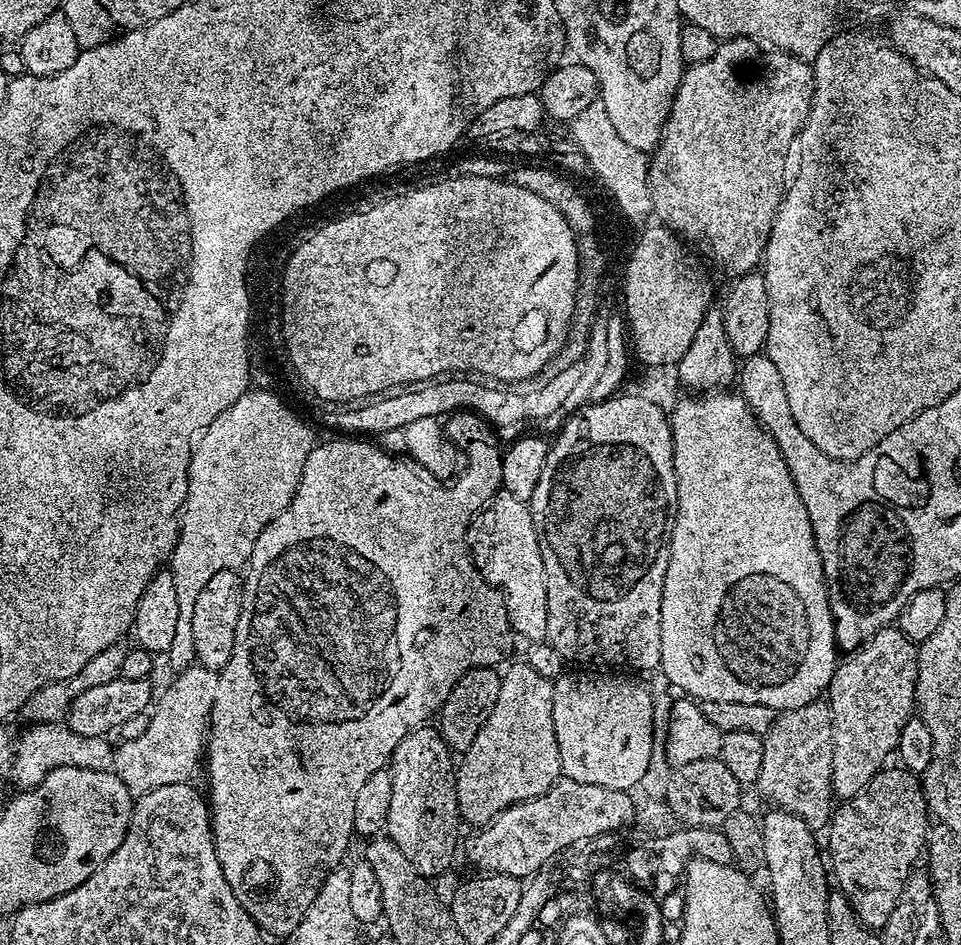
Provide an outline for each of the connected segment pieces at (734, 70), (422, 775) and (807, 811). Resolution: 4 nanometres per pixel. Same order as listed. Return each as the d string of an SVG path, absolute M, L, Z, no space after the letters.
M734 36L725 39L717 43L713 56L697 64L688 64L684 69L684 77L680 80L676 97L672 99L672 108L668 111L660 140L652 149L648 161L648 189L652 195L652 211L655 219L697 249L704 248L708 244L708 252L712 255L713 262L718 267L732 272L733 277L743 276L745 272L753 271L764 259L764 248L772 233L772 222L776 218L781 202L784 201L786 177L790 172L788 151L791 148L793 151L799 134L804 129L804 123L808 121L815 90L816 76L812 72L812 64L809 61L793 56L783 48L765 46L759 39L751 36Z
M421 726L419 728L412 729L408 732L400 742L395 750L392 751L392 758L390 761L390 771L392 773L392 785L390 786L390 814L388 815L388 826L386 829L386 836L394 842L394 845L398 846L399 850L405 854L408 862L413 864L423 876L429 878L435 878L440 876L448 867L452 864L452 859L455 858L456 852L458 856L458 844L456 848L456 835L460 832L460 824L462 825L462 817L460 815L460 808L456 804L456 774L454 771L454 753L449 748L448 743L444 741L444 735L440 732L439 727L436 726Z
M817 702L789 708L777 715L772 729L764 737L762 774L755 787L776 808L805 820L812 828L829 823L834 815L832 795L832 710L827 703Z

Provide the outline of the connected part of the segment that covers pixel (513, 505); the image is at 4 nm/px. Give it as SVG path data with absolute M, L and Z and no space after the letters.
M503 490L496 493L487 504L484 505L482 511L479 513L480 517L480 527L478 529L479 535L482 534L484 537L478 540L480 549L478 554L474 558L474 563L477 568L480 569L481 576L484 577L484 580L487 584L491 584L493 588L497 589L500 594L502 601L502 612L506 617L506 624L513 628L520 636L525 636L525 641L535 642L537 640L543 640L548 635L548 607L546 606L546 570L542 566L542 550L540 549L540 539L536 533L536 527L534 526L534 518L532 517L532 509L529 507L525 501L514 498L514 494L505 492Z

